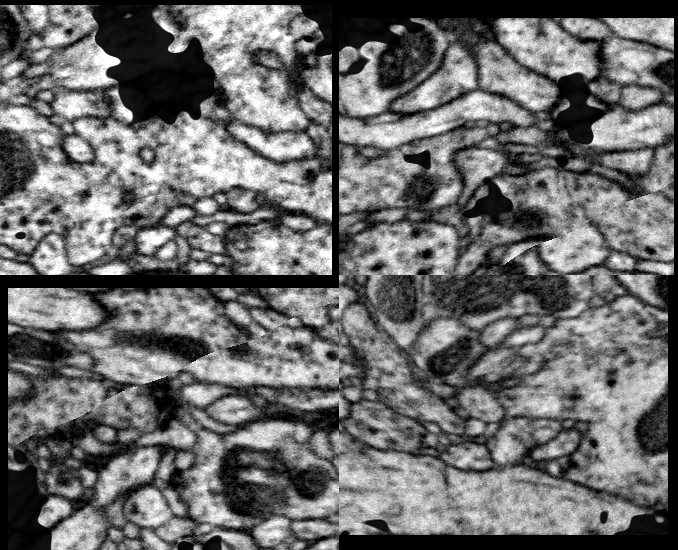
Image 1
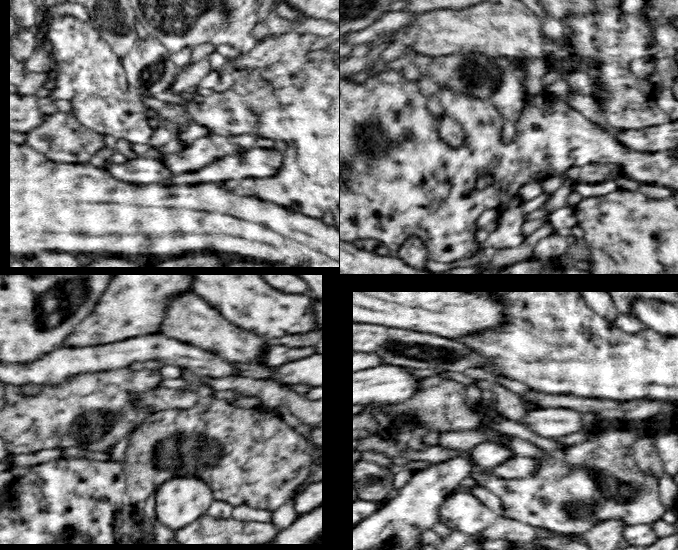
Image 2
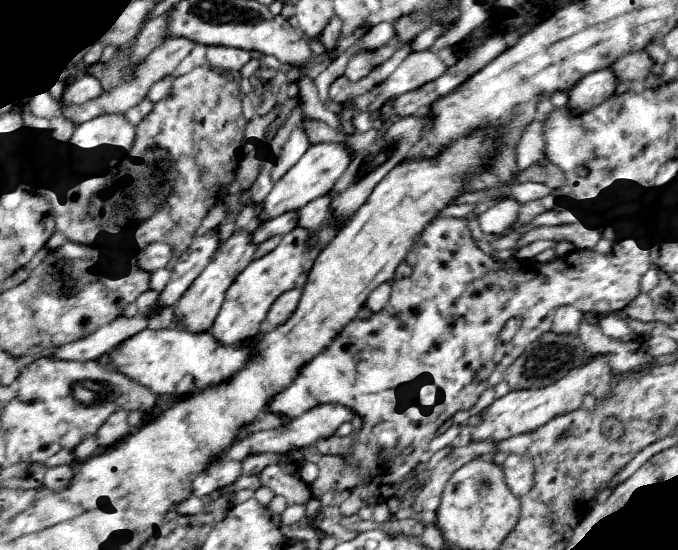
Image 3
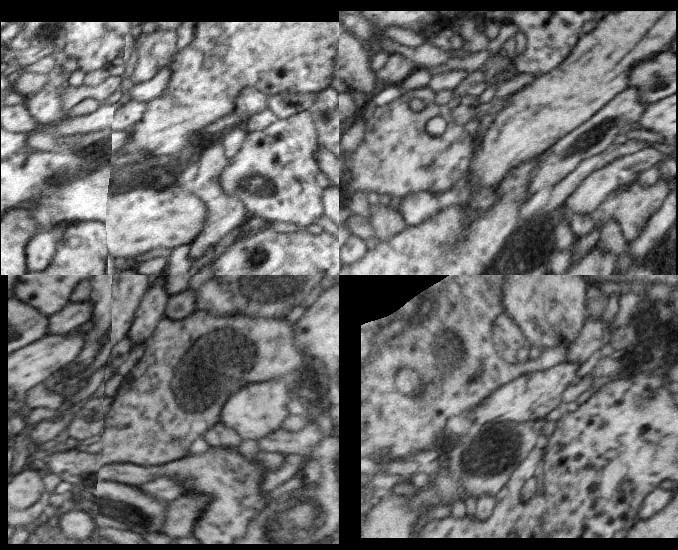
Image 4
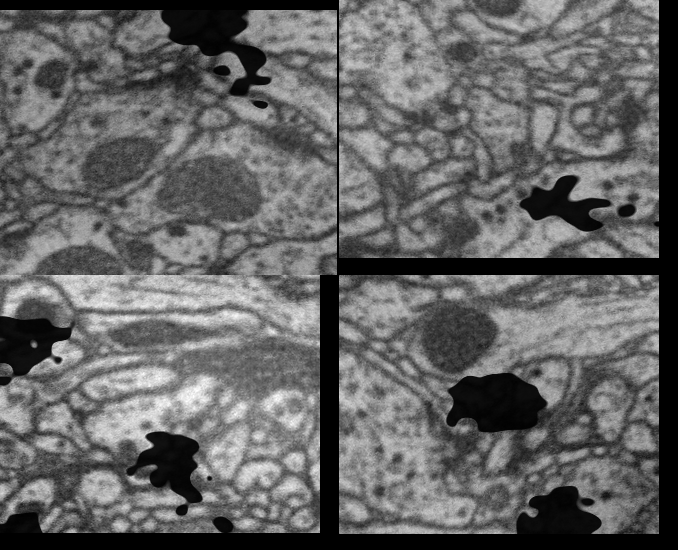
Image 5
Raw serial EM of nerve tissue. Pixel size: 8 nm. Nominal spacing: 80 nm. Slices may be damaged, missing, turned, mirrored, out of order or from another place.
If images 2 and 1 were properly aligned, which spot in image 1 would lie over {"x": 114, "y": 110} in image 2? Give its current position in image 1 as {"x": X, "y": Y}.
{"x": 416, "y": 400}

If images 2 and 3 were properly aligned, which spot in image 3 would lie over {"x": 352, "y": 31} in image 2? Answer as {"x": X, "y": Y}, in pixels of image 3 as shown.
{"x": 471, "y": 455}

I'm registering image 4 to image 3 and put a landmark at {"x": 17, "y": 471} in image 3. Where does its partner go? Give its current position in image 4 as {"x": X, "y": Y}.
{"x": 297, "y": 109}

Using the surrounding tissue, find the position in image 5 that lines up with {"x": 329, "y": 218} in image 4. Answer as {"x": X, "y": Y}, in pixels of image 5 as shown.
{"x": 14, "y": 134}

